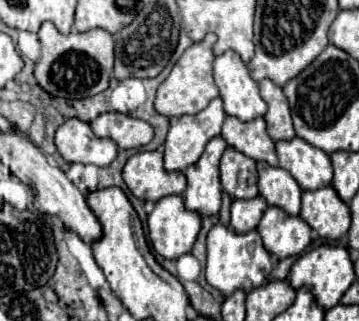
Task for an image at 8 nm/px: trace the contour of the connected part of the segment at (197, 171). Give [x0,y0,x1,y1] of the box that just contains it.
[184,135,228,215]

